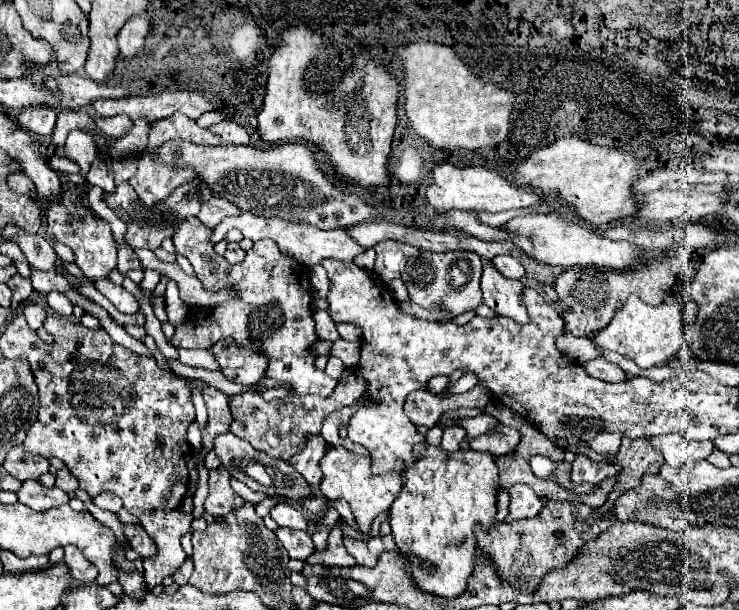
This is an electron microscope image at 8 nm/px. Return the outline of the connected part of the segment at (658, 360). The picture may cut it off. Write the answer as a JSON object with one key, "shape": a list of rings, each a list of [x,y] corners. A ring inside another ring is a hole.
{"shape":[[[632,297],[626,305],[612,317],[612,323],[596,335],[596,345],[600,349],[616,351],[626,359],[632,359],[638,367],[650,369],[656,365],[666,365],[670,359],[678,357],[686,343],[686,323],[696,319],[696,305],[684,301],[682,297],[674,301],[664,301],[660,305],[646,305]],[[688,309],[688,315],[686,315]]]}

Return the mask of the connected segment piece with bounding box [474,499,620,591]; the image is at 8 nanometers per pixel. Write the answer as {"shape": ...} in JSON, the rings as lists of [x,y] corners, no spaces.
{"shape":[[[546,501],[542,511],[532,519],[520,519],[520,521],[496,521],[488,531],[482,531],[476,523],[476,539],[478,547],[492,557],[492,561],[498,565],[504,579],[510,579],[516,589],[528,589],[534,591],[540,583],[540,577],[548,573],[554,567],[564,567],[576,551],[590,539],[594,539],[598,533],[608,531],[614,523],[620,523],[616,517],[616,507],[604,517],[594,519],[594,523],[588,523],[590,515],[594,513],[594,507],[586,503],[576,501]]]}

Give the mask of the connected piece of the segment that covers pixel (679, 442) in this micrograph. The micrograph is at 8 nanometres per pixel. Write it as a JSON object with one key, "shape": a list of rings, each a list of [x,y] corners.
{"shape":[[[660,435],[650,441],[672,467],[692,467],[694,461],[706,459],[712,453],[712,441],[690,441],[680,435]]]}

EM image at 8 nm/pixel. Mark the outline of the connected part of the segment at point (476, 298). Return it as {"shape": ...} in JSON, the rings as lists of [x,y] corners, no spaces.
{"shape":[[[448,251],[442,255],[436,253],[422,253],[412,257],[402,279],[408,287],[410,299],[424,309],[432,309],[436,303],[442,303],[444,311],[452,315],[462,315],[468,309],[476,309],[482,305],[482,291],[480,291],[480,275],[482,275],[482,259],[472,251]]]}

